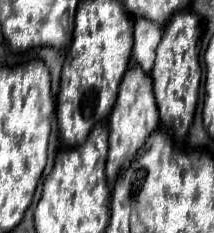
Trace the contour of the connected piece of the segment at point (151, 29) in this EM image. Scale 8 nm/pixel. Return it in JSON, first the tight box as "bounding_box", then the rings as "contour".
{"bounding_box":[131,18,161,74],"contour":[[[137,18],[135,30],[133,30],[133,52],[131,60],[137,64],[145,74],[151,72],[155,62],[155,50],[161,40],[161,28],[157,24],[151,24],[151,20]]]}

